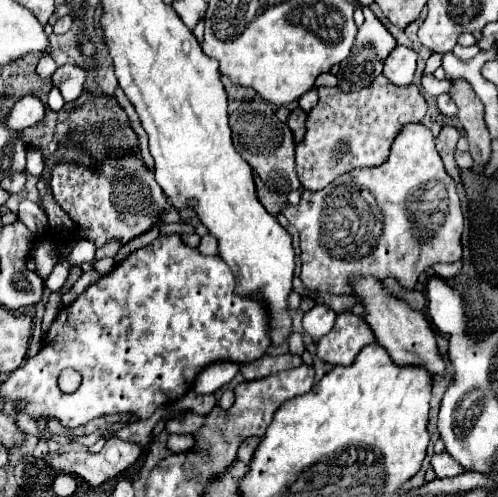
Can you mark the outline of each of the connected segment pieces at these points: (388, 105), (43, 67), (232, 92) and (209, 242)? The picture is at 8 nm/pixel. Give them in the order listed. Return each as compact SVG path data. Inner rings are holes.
M382 74L372 80L372 84L356 90L356 92L340 92L340 88L326 88L322 86L318 90L320 100L312 112L306 116L306 134L300 144L296 144L296 170L298 178L302 182L304 190L322 190L338 176L350 172L352 168L366 168L366 166L378 166L384 162L390 154L392 140L400 134L400 130L406 124L422 122L426 116L426 100L420 94L416 84L408 86L394 86L390 80L386 80Z
M44 52L42 58L40 58L40 62L38 62L36 74L42 76L42 78L50 78L50 76L54 74L54 70L56 70L56 62L54 62L54 58L50 56L50 52Z
M224 78L222 80L224 86L226 86L226 92L228 92L228 98L236 98L236 100L244 100L244 98L252 98L254 96L254 90L252 88L244 88L244 86L238 86L238 84L232 84L232 80Z
M210 234L202 236L202 238L200 238L200 244L198 244L198 250L200 250L204 256L216 256L216 254L218 254L216 238L212 238Z

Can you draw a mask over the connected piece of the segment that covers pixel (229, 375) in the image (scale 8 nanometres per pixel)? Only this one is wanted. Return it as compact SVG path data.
M228 362L210 364L210 366L204 368L204 372L200 372L200 376L196 378L194 392L196 392L196 394L212 394L212 392L216 392L220 386L228 384L236 374L238 374L238 364L228 364Z

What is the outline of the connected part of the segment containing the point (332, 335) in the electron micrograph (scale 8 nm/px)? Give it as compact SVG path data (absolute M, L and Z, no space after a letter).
M342 312L328 336L316 342L316 356L332 366L350 366L362 346L372 344L374 336L368 332L368 324L362 316Z

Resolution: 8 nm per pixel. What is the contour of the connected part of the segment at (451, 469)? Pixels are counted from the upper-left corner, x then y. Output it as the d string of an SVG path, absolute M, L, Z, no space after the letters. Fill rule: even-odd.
M446 452L442 454L434 454L432 456L432 466L438 478L446 478L446 476L458 476L460 472L466 472L466 468L460 468L460 464L456 464L456 460L452 460L452 456L448 456Z

